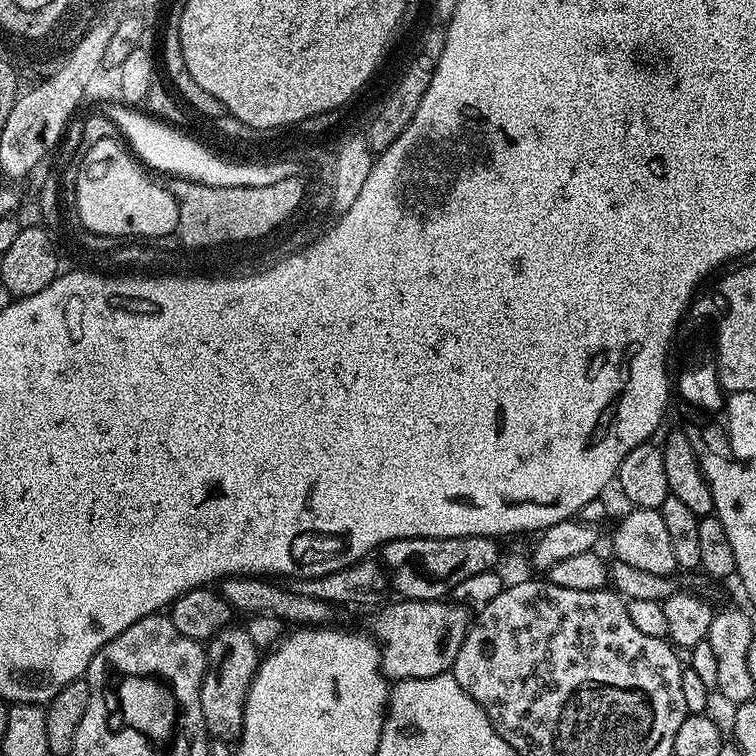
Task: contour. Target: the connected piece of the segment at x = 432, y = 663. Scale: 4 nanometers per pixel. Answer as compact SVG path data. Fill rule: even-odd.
M444 600L395 601L389 608L381 607L370 627L371 635L380 645L380 667L389 681L434 678L449 671L462 650L462 642L470 627L470 612L460 604Z

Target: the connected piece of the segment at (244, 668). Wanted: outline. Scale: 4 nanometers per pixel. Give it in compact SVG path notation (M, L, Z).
M229 626L215 632L206 644L206 663L202 678L202 718L215 739L235 741L244 729L244 703L262 659L261 649L254 646L247 627Z

